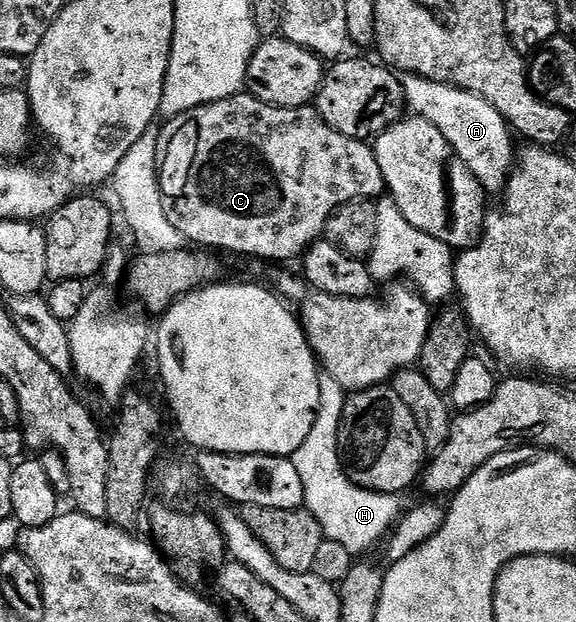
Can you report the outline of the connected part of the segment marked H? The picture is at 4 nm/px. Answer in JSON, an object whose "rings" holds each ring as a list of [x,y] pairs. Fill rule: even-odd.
{"rings":[[[329,381],[322,386],[315,425],[311,425],[307,441],[299,445],[291,458],[303,485],[304,510],[311,512],[315,521],[319,521],[326,540],[339,542],[353,557],[361,557],[364,551],[371,550],[381,538],[382,542],[392,532],[403,514],[403,506],[397,495],[364,491],[345,476],[339,453],[339,421],[343,417],[346,398],[346,392],[338,383]]]}

